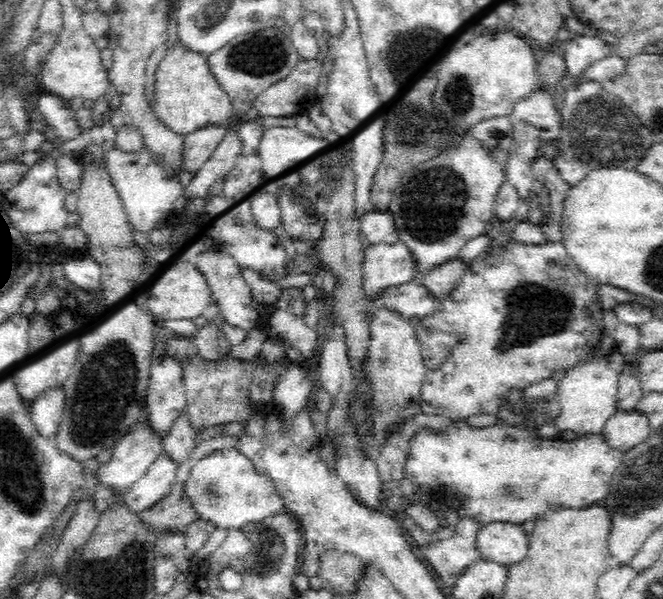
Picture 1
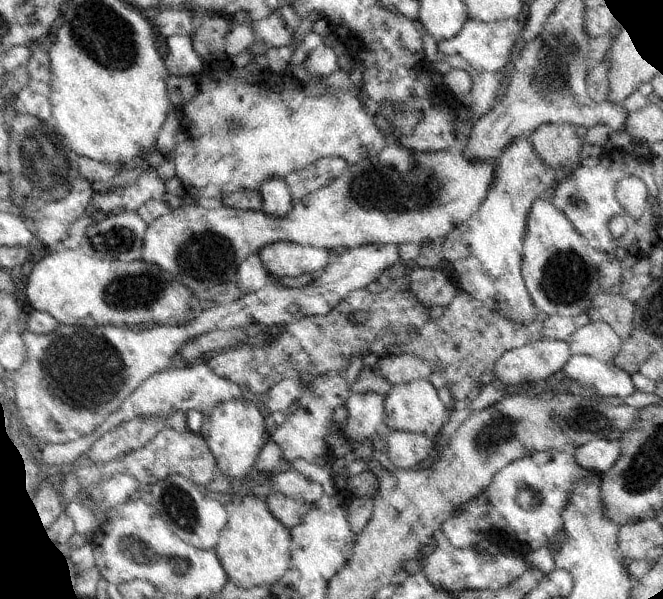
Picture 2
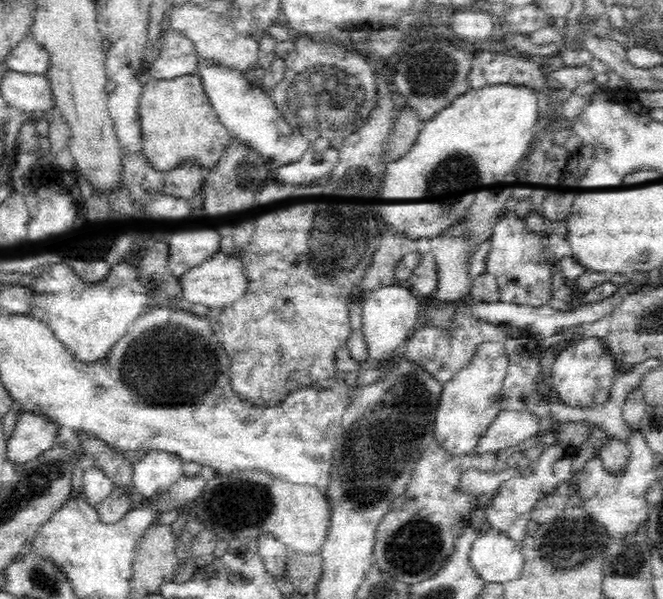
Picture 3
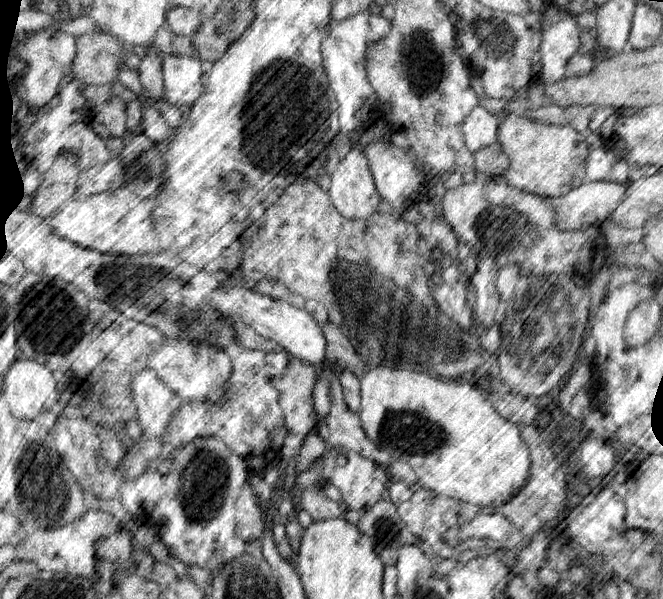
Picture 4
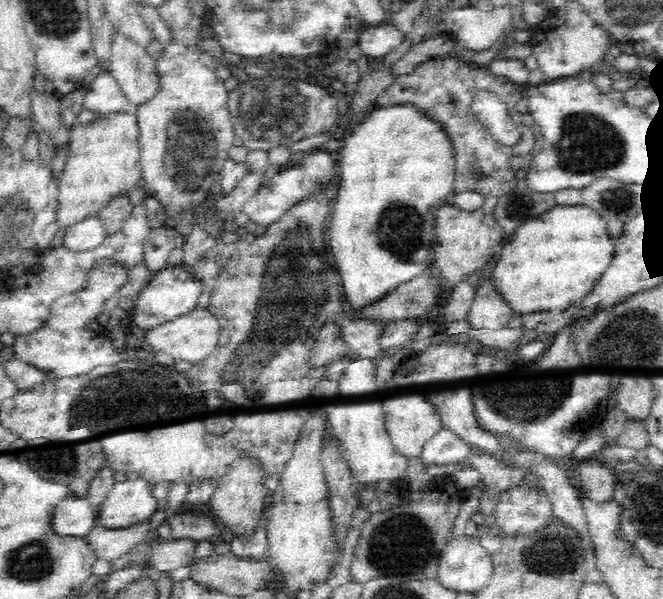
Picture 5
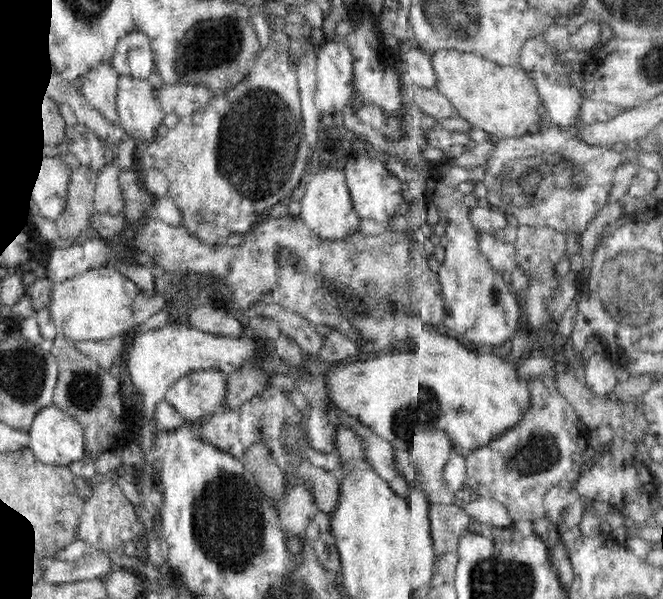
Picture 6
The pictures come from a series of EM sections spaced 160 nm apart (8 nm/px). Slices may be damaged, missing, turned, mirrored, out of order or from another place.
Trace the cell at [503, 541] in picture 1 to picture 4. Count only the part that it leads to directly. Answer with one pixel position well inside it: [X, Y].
[27, 387]

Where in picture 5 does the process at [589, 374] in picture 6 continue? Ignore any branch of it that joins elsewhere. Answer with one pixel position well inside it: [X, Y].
[375, 43]

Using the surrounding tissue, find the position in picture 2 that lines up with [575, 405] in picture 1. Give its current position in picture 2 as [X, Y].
[287, 36]

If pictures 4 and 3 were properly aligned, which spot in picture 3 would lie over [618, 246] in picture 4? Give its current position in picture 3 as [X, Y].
[247, 29]

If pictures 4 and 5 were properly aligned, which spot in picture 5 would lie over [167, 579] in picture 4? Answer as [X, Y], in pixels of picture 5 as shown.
[616, 403]

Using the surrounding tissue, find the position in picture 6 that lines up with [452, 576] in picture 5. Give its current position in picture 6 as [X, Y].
[52, 436]

